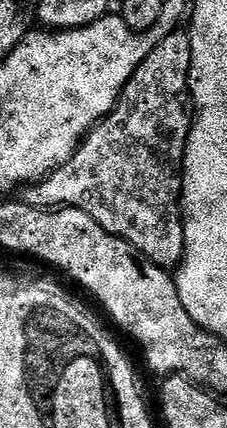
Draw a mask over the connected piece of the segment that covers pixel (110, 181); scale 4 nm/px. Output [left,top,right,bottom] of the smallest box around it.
[19,29,193,269]

